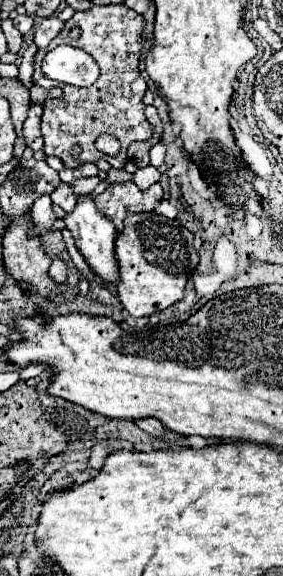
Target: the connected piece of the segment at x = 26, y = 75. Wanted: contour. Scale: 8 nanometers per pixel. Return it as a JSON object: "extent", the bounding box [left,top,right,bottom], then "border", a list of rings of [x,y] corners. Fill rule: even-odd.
{"extent":[18,44,36,86],"border":[[[30,44],[26,50],[24,50],[24,54],[22,54],[22,64],[20,64],[20,74],[18,74],[18,78],[20,78],[20,82],[24,84],[24,86],[32,86],[32,58],[34,58],[34,54],[36,54],[36,46],[34,44]]]}

